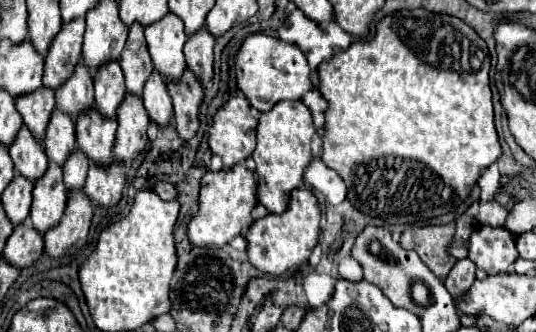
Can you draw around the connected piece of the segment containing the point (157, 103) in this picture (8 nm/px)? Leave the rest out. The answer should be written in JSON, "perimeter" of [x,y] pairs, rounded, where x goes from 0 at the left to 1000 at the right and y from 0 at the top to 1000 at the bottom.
{"perimeter":[[[284,214],[280,238],[269,256],[265,304],[269,304],[269,322],[272,322],[272,334],[287,370],[295,370],[295,377],[317,370],[321,304],[313,286],[313,268],[310,268],[310,244],[302,244],[299,220]]]}

